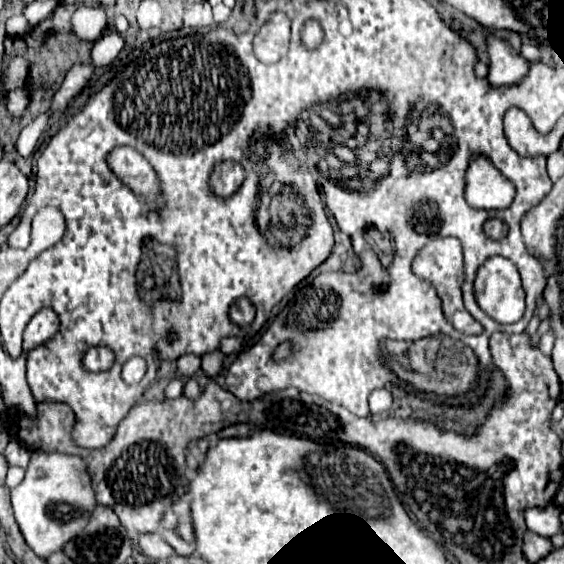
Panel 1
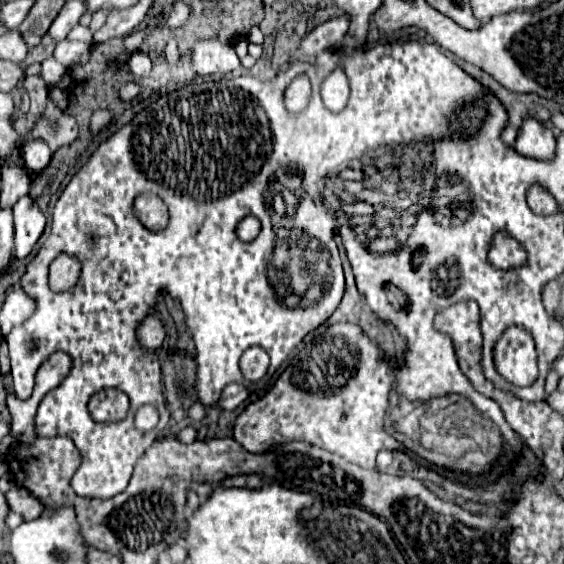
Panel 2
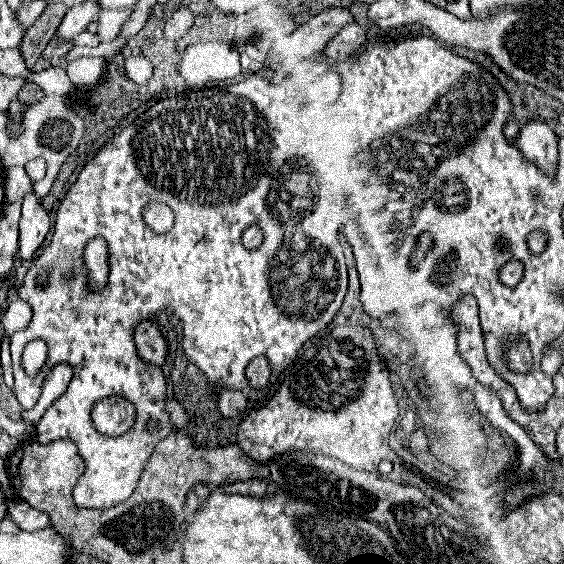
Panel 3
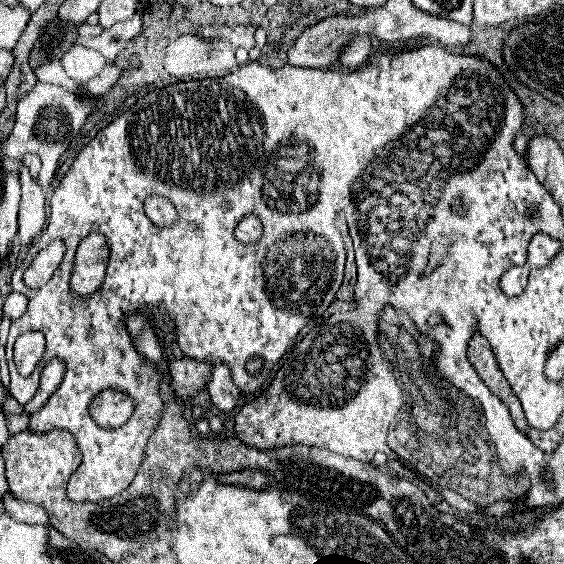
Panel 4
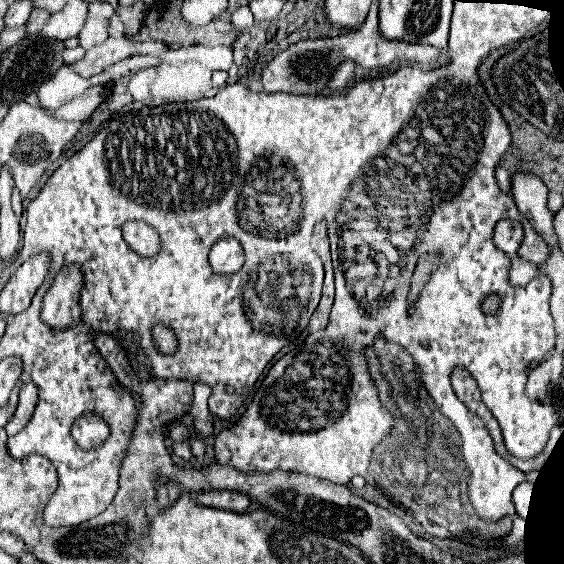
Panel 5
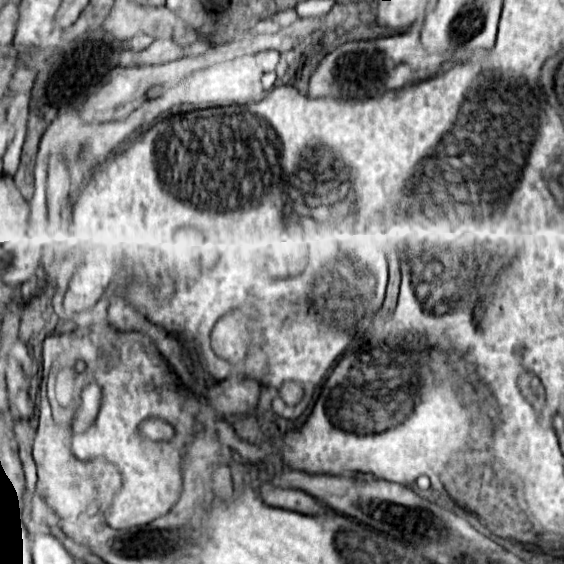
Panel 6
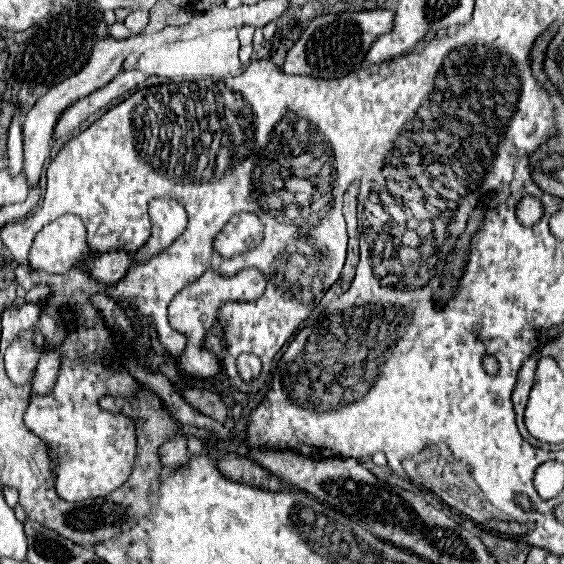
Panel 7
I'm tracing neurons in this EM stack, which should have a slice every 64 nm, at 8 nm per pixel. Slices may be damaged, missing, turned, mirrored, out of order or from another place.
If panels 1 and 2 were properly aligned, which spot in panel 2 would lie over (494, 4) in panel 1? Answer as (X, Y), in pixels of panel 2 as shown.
(520, 68)

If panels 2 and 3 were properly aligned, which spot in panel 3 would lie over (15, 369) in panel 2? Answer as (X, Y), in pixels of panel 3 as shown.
(19, 377)

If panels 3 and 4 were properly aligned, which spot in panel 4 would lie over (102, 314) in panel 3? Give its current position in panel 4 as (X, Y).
(98, 306)

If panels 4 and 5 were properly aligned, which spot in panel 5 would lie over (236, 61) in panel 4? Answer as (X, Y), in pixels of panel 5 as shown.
(212, 85)

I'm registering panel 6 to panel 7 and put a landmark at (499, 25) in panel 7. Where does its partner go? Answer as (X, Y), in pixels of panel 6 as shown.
(523, 49)

